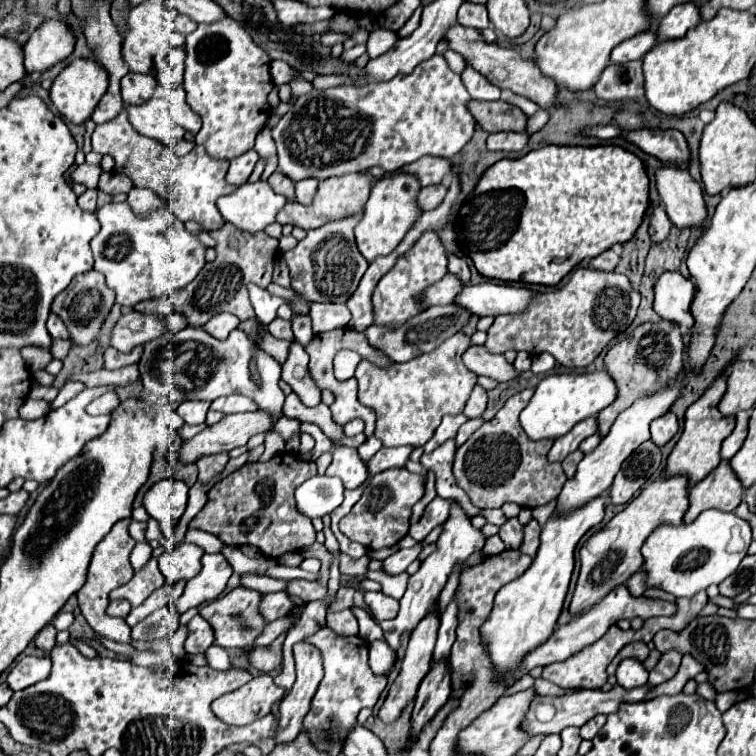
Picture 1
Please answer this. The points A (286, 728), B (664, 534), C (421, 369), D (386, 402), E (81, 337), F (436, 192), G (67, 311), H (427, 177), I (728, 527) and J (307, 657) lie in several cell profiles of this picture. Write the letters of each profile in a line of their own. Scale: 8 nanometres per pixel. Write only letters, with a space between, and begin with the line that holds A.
A J
B I
C D
E G
F
H

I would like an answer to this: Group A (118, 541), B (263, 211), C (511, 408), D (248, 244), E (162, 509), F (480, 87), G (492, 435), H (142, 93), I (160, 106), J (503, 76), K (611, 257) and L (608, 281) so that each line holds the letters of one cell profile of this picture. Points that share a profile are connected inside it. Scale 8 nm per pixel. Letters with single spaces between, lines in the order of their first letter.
A
B
C G
D
E
F
H
I
J
K
L

